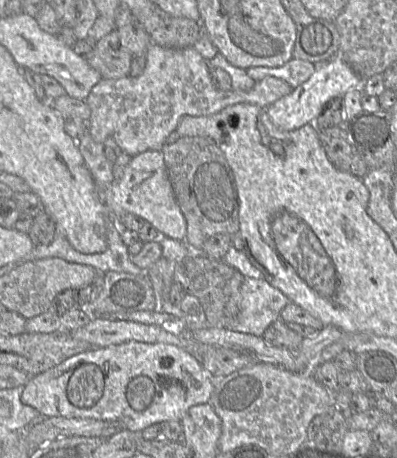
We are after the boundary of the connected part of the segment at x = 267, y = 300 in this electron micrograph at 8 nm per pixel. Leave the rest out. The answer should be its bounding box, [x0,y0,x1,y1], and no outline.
[224,276,290,336]

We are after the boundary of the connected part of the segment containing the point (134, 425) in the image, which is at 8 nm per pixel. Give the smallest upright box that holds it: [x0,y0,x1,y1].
[20,341,215,432]

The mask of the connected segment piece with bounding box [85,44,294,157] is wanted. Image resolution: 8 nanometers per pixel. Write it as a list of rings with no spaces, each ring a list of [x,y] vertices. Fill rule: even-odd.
[[[151,44],[146,50],[146,65],[141,75],[138,77],[126,76],[119,79],[102,78],[91,89],[85,99],[91,110],[87,129],[96,143],[104,144],[108,137],[112,137],[122,153],[133,157],[149,150],[161,151],[167,137],[176,131],[179,121],[184,116],[210,116],[237,103],[249,103],[267,109],[293,90],[287,82],[268,76],[256,81],[250,91],[222,91],[217,89],[212,82],[209,61],[205,60],[195,47],[169,49]]]

